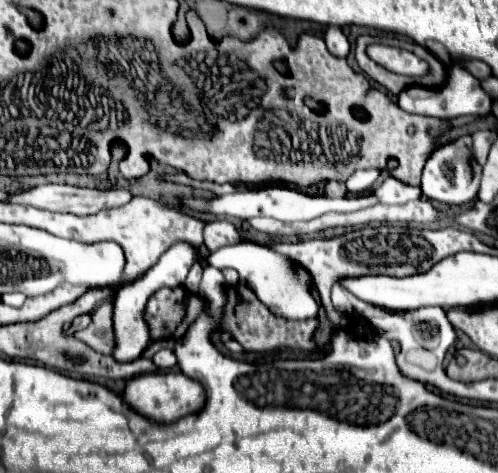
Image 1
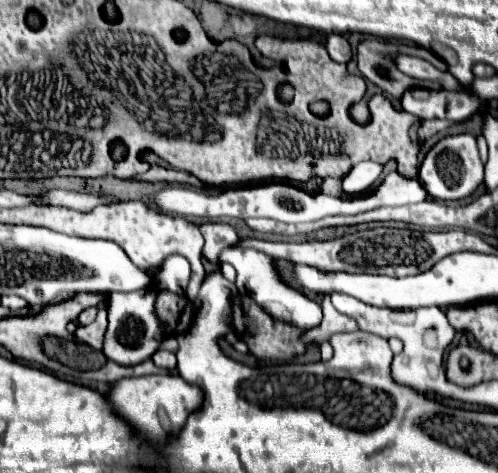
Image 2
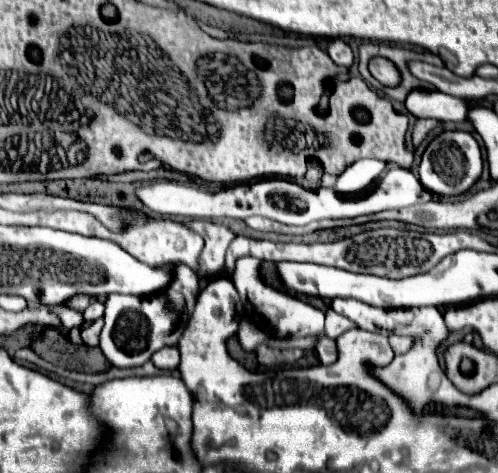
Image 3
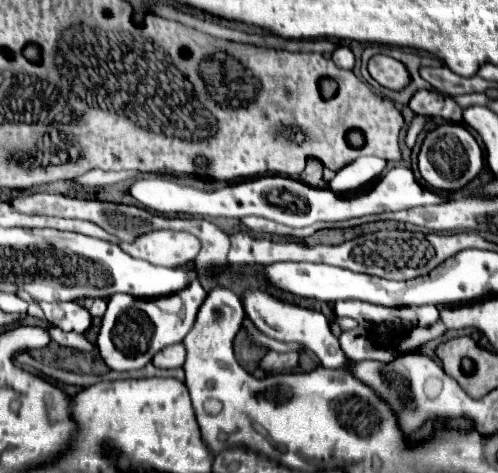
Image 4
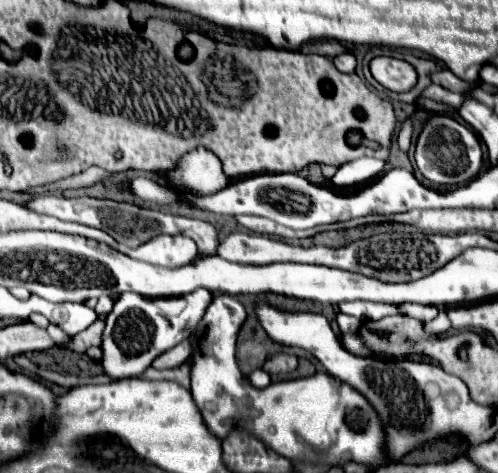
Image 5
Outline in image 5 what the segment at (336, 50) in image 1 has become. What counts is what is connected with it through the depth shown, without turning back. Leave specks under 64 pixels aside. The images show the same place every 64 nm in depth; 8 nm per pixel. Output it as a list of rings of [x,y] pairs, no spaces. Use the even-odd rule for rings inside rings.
[[[348,52],[346,54],[340,54],[340,56],[334,58],[334,66],[340,72],[344,72],[344,74],[352,74],[356,70],[356,58],[352,54],[348,54]]]

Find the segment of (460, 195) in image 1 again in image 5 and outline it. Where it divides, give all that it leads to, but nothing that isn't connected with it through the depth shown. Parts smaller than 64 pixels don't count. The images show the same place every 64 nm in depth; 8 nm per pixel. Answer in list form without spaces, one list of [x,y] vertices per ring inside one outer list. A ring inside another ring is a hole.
[[[432,114],[416,140],[416,166],[434,184],[464,184],[482,166],[482,148],[476,134],[446,114]]]

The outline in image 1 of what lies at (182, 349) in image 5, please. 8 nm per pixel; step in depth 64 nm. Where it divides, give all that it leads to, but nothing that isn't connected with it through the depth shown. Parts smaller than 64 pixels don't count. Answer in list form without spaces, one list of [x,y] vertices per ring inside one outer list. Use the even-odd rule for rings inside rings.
[[[160,350],[154,354],[154,364],[160,368],[160,370],[170,370],[176,366],[176,356],[172,350]]]

